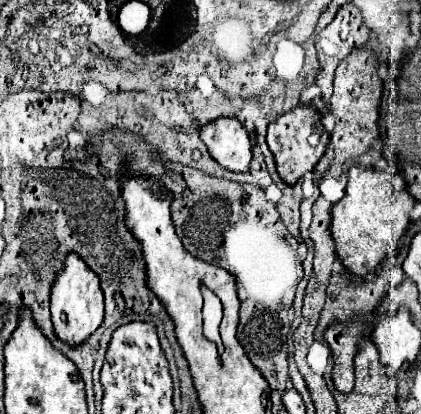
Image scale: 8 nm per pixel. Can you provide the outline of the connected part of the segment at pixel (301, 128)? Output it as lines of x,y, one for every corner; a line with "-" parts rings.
300,104
294,110
282,114
274,122
270,122
270,126
268,126
268,136
266,136
268,148
270,148
270,152
276,158
276,166
278,166
280,178
288,186
294,186
298,178
302,178
306,172
310,172
318,164
318,160
324,156
324,152
326,152
326,146
330,142
330,134
328,132
322,132
322,140
316,146
312,146
308,142
312,132
316,132
318,124
322,124
320,112
314,106
310,106
310,104

